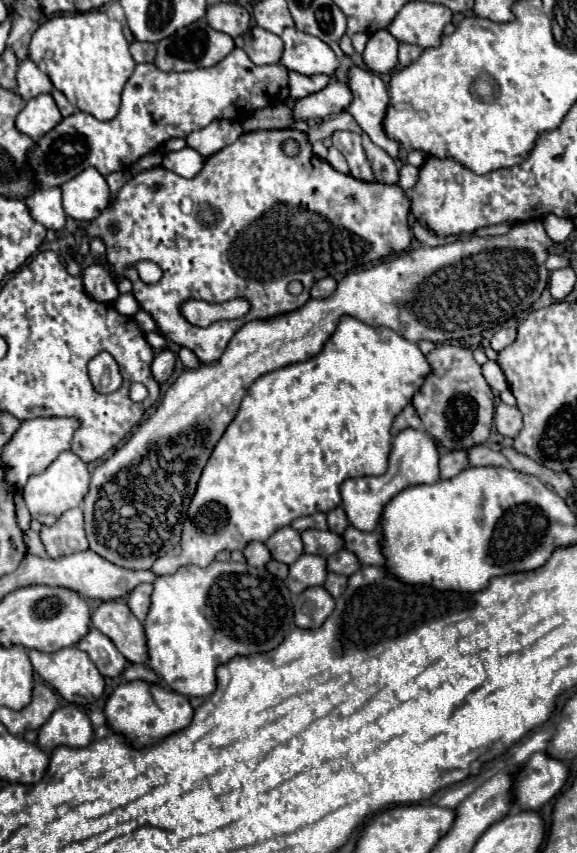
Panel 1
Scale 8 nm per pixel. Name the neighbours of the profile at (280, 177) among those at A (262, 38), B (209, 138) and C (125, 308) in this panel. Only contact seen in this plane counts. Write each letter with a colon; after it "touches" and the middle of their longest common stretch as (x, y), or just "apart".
A: apart
B: touches (225, 146)
C: touches (136, 299)

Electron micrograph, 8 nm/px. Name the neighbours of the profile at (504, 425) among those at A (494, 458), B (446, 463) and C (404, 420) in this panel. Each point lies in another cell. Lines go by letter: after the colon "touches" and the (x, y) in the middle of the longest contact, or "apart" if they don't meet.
A: apart
B: apart
C: apart

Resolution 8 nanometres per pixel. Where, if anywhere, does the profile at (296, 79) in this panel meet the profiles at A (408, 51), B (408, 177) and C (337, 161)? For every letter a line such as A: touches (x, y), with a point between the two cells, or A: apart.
A: apart
B: apart
C: apart

